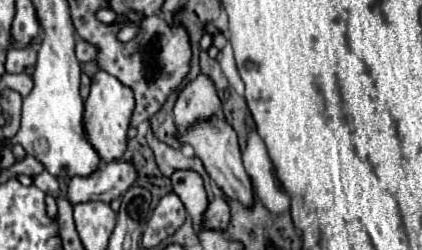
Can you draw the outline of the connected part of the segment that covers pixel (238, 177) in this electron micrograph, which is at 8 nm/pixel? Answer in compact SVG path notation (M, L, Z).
M214 115L214 119L210 119L210 123L196 123L194 127L190 127L190 131L180 133L180 141L182 143L190 143L196 149L196 157L202 159L208 175L224 191L226 199L240 201L244 207L252 207L254 205L252 183L250 183L250 179L248 179L246 171L244 171L244 165L242 165L236 131L232 129L232 125L222 115Z

